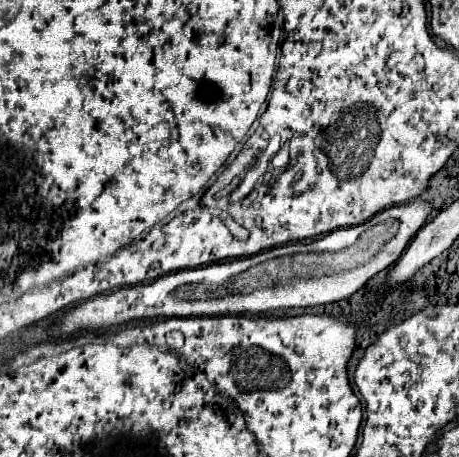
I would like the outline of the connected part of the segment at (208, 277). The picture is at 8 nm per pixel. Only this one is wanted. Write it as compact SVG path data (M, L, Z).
M424 201L396 205L362 225L336 229L312 243L282 245L246 259L184 269L172 275L164 275L154 283L118 289L110 295L98 295L66 313L54 331L74 333L78 329L110 329L136 319L152 317L264 313L274 309L334 303L350 297L362 289L368 279L396 263L404 247L426 223L430 209L430 203Z

